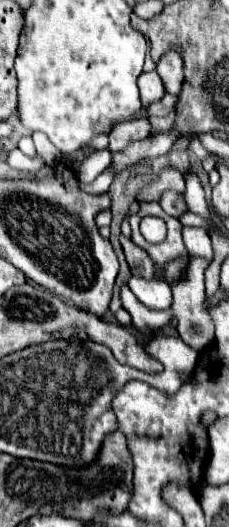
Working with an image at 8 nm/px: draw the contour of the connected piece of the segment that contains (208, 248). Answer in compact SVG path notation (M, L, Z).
M184 227L184 245L190 255L212 261L212 243L204 227Z

